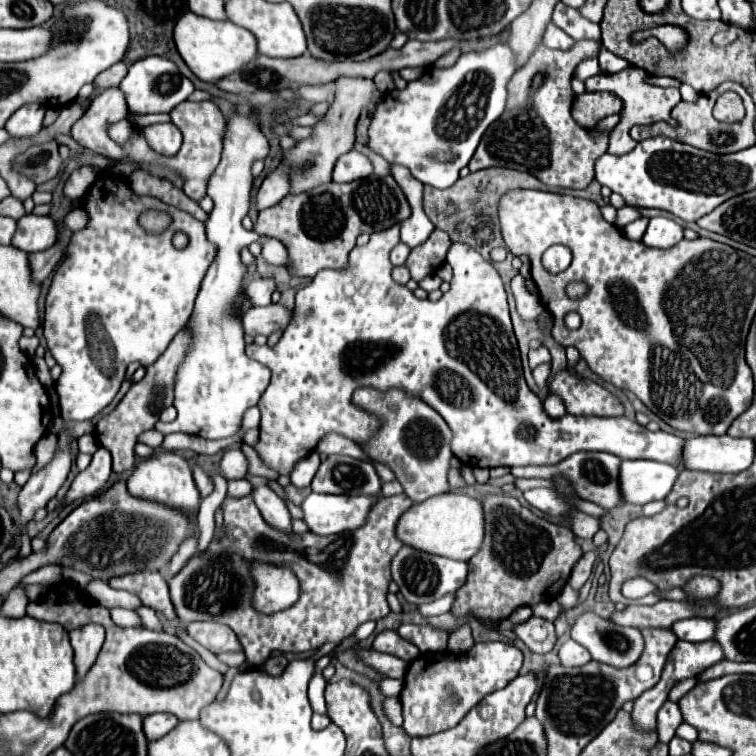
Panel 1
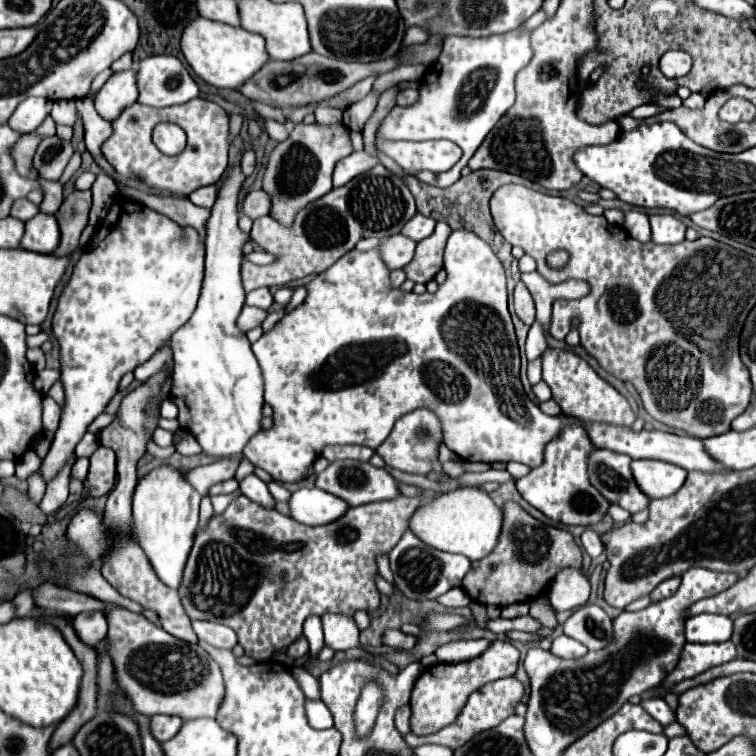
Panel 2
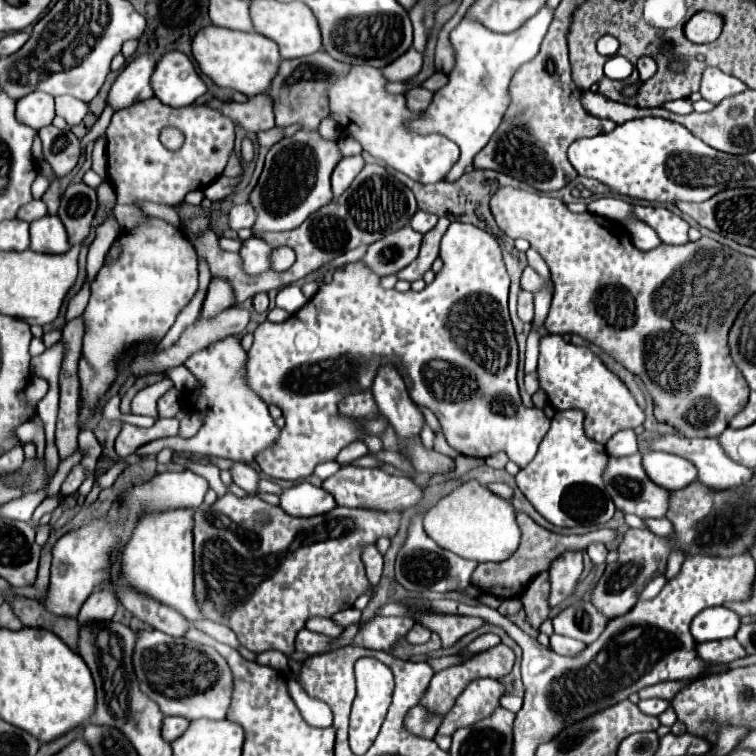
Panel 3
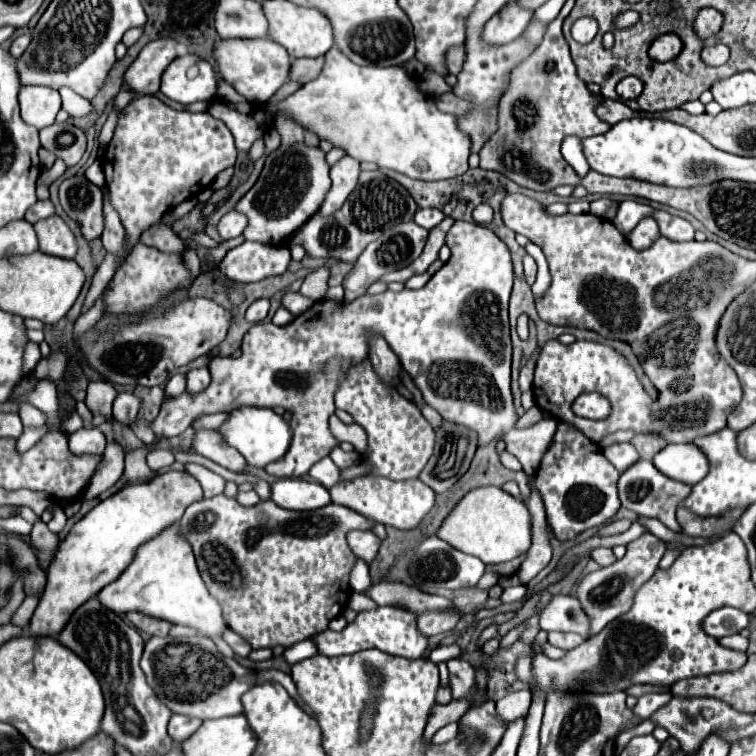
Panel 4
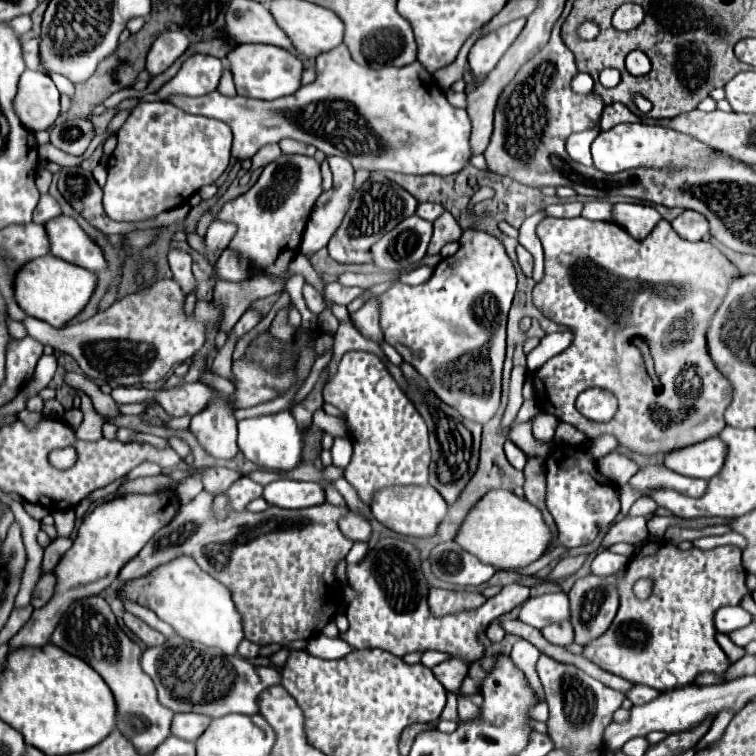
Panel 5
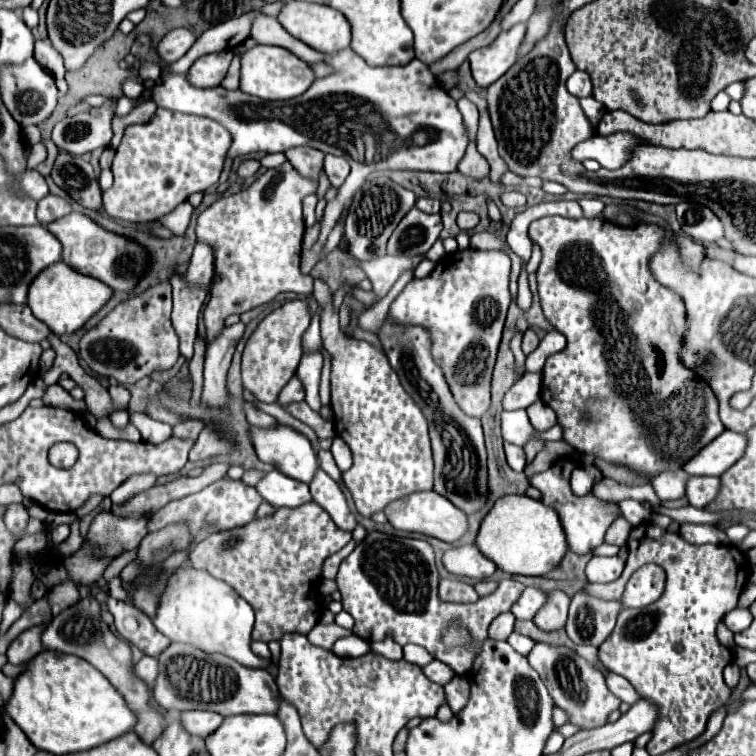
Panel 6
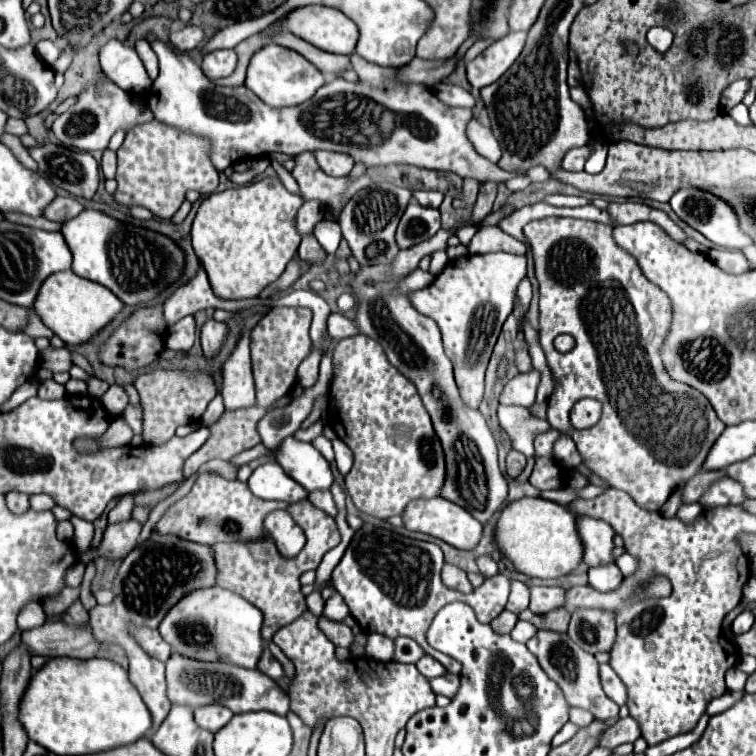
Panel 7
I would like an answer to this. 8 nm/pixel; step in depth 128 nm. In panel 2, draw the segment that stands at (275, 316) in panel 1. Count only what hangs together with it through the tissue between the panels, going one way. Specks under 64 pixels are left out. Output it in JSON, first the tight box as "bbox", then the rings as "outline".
{"bbox":[238,306,268,332],"outline":[[[244,306],[244,308],[242,308],[242,314],[240,314],[240,318],[238,318],[238,326],[240,326],[244,332],[248,332],[248,330],[252,330],[252,328],[256,328],[256,326],[262,326],[262,322],[266,320],[266,316],[268,316],[268,312],[264,312],[264,310],[260,310],[260,308]]]}

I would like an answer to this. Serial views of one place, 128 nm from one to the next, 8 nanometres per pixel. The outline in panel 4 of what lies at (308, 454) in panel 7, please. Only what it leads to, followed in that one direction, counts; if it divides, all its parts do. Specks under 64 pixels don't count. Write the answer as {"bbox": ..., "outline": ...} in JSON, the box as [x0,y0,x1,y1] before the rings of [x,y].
{"bbox":[218,406,292,468],"outline":[[[244,406],[244,408],[232,410],[228,414],[228,420],[218,428],[218,432],[224,436],[228,446],[236,448],[246,458],[246,462],[250,466],[258,466],[258,468],[264,468],[266,464],[280,460],[286,454],[290,440],[292,440],[292,432],[290,432],[290,426],[286,424],[286,420],[280,418],[270,408],[248,408],[248,406]]]}

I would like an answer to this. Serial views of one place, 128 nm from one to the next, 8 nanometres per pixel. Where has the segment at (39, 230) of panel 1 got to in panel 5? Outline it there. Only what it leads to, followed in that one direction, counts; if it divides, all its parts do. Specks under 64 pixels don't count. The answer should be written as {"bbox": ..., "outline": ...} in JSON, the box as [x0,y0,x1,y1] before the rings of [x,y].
{"bbox":[44,216,106,272],"outline":[[[56,216],[44,228],[50,240],[50,254],[54,254],[56,258],[62,258],[92,272],[106,268],[102,250],[88,238],[88,234],[84,234],[74,218]]]}

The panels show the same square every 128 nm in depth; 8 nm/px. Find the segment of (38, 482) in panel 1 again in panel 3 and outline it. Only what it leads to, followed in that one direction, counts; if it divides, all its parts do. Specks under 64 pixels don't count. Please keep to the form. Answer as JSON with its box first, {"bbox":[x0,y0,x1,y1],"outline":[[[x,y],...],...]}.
{"bbox":[78,218,198,428],"outline":[[[148,218],[148,224],[138,224],[130,232],[118,236],[120,256],[110,264],[102,266],[96,278],[90,282],[90,302],[82,314],[84,318],[84,340],[82,356],[78,360],[78,378],[80,378],[80,428],[94,416],[100,400],[112,386],[118,376],[120,366],[114,364],[130,346],[142,342],[158,342],[172,328],[176,316],[198,292],[198,268],[196,268],[196,250],[188,244],[184,232],[172,226],[166,220]]]}

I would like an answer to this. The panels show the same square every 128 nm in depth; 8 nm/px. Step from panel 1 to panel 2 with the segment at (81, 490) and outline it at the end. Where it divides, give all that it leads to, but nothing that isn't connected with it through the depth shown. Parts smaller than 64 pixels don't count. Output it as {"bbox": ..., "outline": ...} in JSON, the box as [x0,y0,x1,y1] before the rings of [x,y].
{"bbox":[84,448,116,498],"outline":[[[98,448],[90,456],[90,470],[84,480],[84,490],[90,498],[100,498],[108,494],[116,480],[116,464],[114,464],[114,452],[108,448]]]}

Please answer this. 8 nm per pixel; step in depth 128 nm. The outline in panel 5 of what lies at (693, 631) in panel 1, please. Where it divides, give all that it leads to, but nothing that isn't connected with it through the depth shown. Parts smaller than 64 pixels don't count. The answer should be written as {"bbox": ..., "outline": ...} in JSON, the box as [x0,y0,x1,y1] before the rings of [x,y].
{"bbox":[714,606,752,634],"outline":[[[724,606],[714,616],[716,630],[722,632],[722,634],[730,634],[730,632],[734,632],[738,628],[748,626],[750,622],[752,622],[752,618],[742,606]]]}

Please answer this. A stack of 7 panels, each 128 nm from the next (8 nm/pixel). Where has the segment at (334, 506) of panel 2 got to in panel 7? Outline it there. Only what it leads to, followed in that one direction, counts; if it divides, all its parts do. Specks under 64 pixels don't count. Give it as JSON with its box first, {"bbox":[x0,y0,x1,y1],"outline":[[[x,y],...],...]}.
{"bbox":[248,462,308,504],"outline":[[[276,462],[258,466],[252,472],[248,486],[252,494],[262,500],[280,500],[294,504],[308,496],[308,492],[304,492],[304,488],[298,482],[294,482]]]}

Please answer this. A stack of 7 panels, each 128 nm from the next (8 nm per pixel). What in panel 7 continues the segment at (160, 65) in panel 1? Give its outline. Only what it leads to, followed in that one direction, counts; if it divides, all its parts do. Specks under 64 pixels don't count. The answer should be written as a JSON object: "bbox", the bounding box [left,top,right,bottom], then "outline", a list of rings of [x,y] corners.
{"bbox":[202,50,236,80],"outline":[[[214,50],[210,54],[204,56],[202,60],[202,72],[210,78],[210,80],[218,80],[218,78],[226,78],[234,72],[236,68],[236,52],[234,50]]]}

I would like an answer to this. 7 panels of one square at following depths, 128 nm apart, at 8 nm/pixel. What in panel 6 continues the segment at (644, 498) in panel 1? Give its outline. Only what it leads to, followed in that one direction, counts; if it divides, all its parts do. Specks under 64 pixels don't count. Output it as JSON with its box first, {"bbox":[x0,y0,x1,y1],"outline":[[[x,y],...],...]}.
{"bbox":[684,430,746,476],"outline":[[[724,430],[708,448],[702,448],[688,464],[684,464],[684,472],[690,476],[720,476],[724,474],[746,448],[746,436],[740,432]]]}

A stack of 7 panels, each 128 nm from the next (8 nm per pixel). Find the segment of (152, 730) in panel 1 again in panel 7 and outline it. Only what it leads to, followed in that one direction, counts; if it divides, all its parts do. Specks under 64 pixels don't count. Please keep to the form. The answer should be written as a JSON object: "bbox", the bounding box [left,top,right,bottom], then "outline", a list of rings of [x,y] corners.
{"bbox":[194,704,234,732],"outline":[[[208,704],[208,706],[196,708],[194,716],[196,716],[196,724],[200,724],[200,728],[208,728],[208,732],[218,732],[222,726],[226,726],[230,722],[230,718],[234,714],[228,712],[228,708],[220,706],[220,704]]]}

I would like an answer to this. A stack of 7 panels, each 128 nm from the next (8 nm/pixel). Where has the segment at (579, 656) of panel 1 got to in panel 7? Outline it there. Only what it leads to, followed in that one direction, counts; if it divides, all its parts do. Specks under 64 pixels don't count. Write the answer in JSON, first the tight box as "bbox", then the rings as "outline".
{"bbox":[530,586,566,616],"outline":[[[532,586],[530,588],[530,594],[532,594],[532,600],[530,600],[530,610],[538,616],[542,614],[548,614],[556,608],[564,608],[564,594],[566,590],[564,588],[558,588],[558,586]]]}

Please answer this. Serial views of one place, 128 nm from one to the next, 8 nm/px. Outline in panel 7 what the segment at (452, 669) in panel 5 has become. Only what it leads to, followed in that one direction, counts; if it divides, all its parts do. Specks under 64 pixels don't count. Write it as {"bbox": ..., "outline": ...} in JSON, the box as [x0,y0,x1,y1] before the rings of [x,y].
{"bbox":[416,656,446,678],"outline":[[[422,656],[418,662],[416,662],[416,668],[426,676],[426,678],[436,678],[436,676],[444,676],[446,674],[446,668],[434,660],[432,656]]]}

